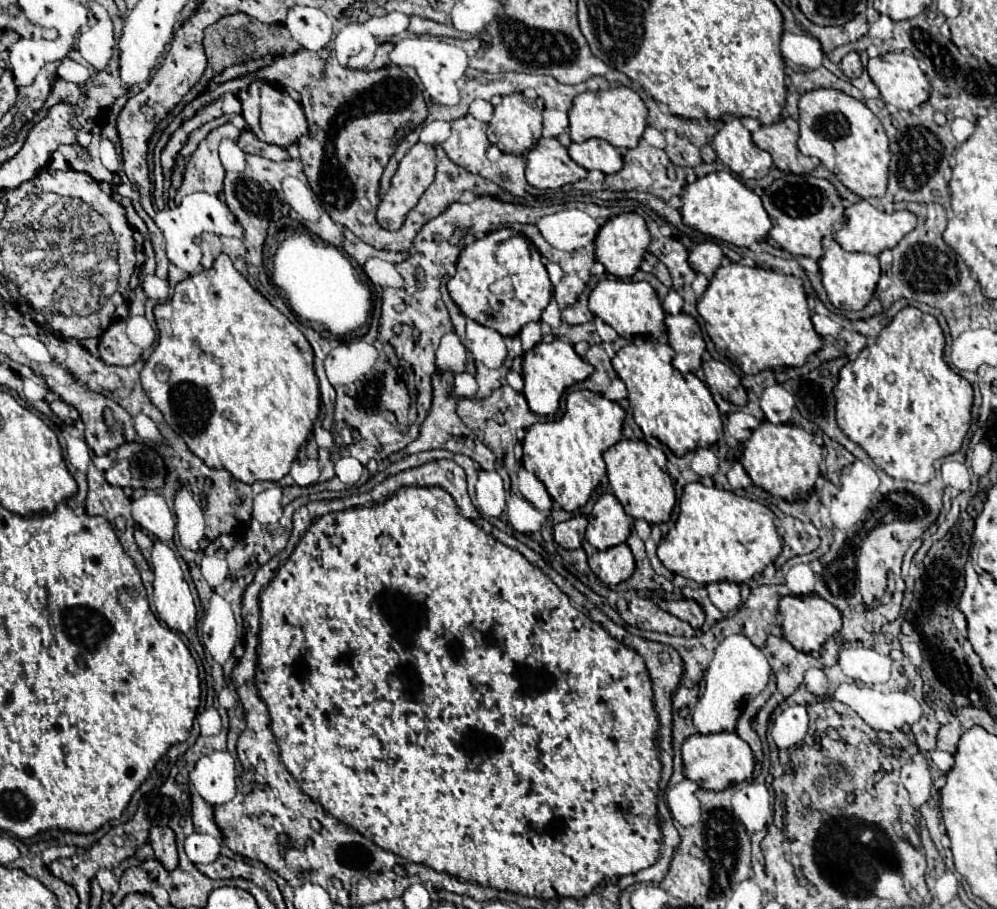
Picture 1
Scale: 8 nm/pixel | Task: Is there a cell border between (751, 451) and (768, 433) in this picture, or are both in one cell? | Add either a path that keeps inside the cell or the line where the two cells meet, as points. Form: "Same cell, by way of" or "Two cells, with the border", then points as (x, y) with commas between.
Same cell, by way of (763, 444)

